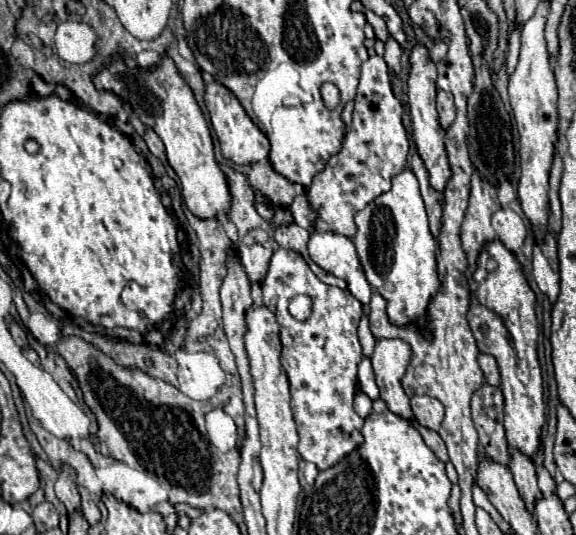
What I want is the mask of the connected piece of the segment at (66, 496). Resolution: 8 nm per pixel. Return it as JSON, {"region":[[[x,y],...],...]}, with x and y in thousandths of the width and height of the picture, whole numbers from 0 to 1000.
{"region":[[[111,875],[104,886],[101,886],[101,901],[97,901],[97,927],[101,935],[115,946],[118,961],[135,961],[139,957],[139,923],[132,916],[132,890],[125,879]]]}

